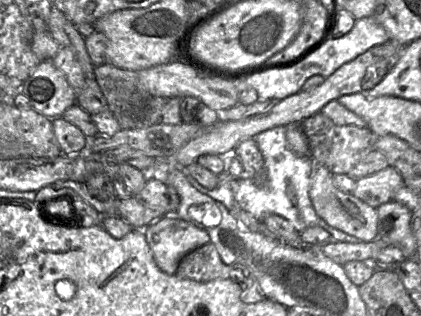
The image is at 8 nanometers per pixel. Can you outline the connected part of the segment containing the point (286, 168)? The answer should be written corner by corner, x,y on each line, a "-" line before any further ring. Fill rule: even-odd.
272,127
255,135
259,151
263,157
265,168
265,185
258,185
254,180
244,177
232,180
231,189
237,206
251,214
263,223
263,219
276,214
286,219
299,233
311,226
326,230
337,242
360,243
361,240
328,225
319,217
309,197
309,185
312,167
311,157
297,156
288,147
286,141
286,127
-
288,185
294,186
297,204
293,204
286,194

